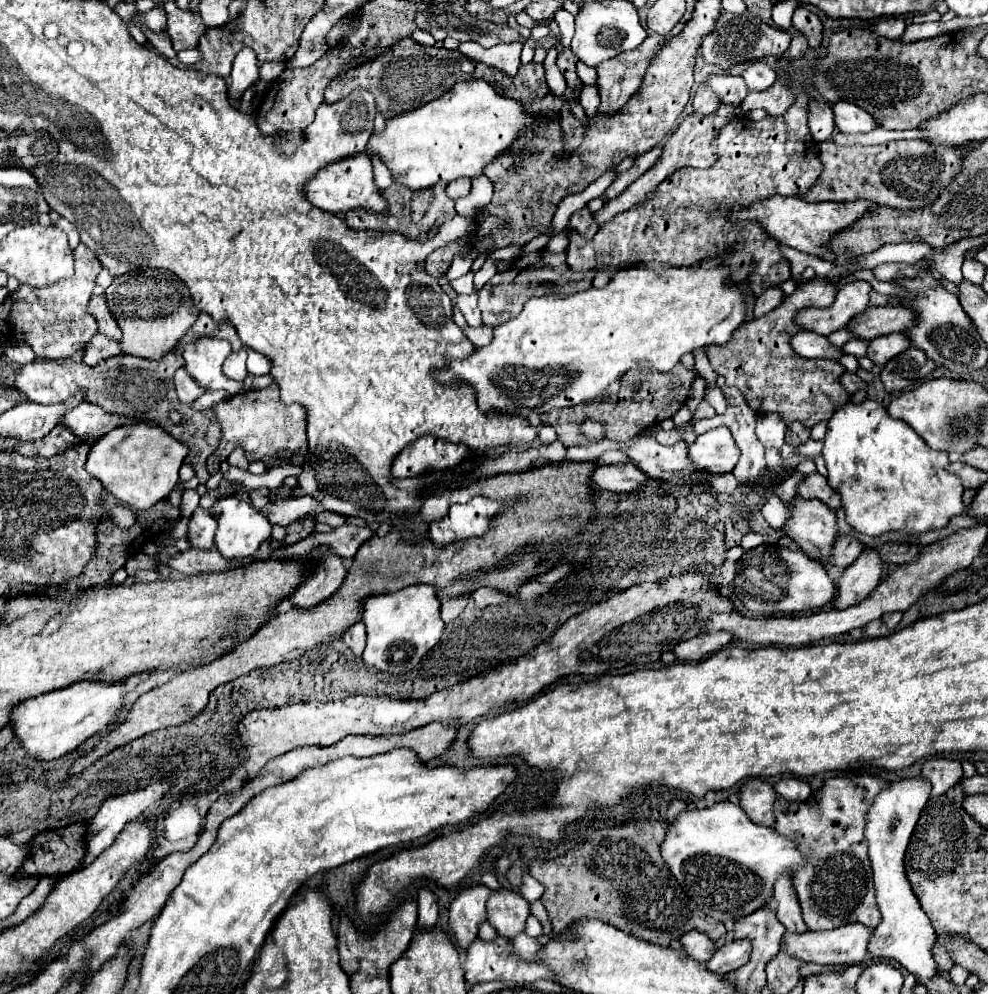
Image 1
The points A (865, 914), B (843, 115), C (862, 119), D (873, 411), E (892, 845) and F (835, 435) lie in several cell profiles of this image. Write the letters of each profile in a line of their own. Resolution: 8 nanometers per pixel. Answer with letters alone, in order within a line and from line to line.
A
B C
D F
E

